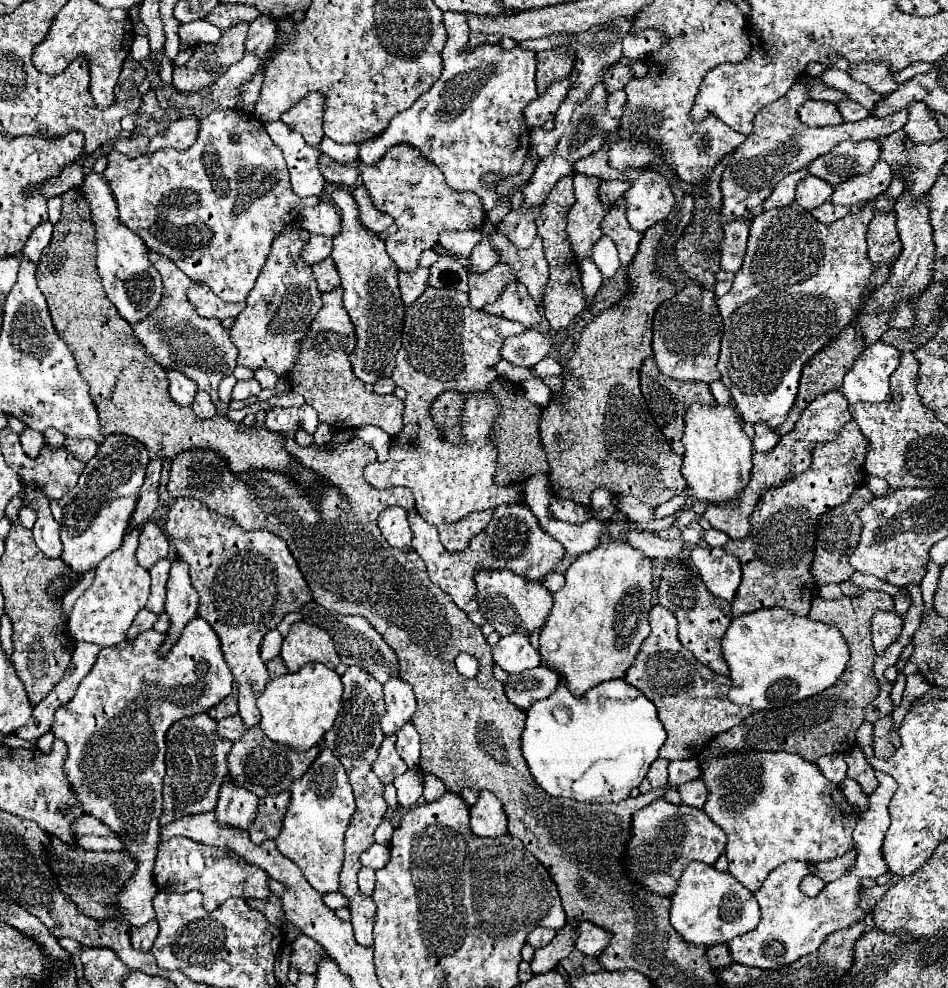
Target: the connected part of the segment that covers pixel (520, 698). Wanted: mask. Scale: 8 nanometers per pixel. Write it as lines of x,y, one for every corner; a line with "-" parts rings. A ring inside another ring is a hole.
548,667
528,669
516,675
508,675
504,683
504,693
512,705
518,709
528,709
532,703
548,697
554,693
558,685
558,675

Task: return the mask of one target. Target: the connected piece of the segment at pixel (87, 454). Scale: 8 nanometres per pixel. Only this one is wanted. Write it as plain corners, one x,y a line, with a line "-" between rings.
66,439
64,441
64,447
66,451
70,451
76,459
80,459
80,463
88,463
96,451
98,451
98,445
94,441
76,441
76,439

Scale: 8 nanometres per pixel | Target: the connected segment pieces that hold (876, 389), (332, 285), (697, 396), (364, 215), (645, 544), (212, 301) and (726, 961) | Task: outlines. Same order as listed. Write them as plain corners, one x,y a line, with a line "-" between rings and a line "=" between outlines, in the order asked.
876,341
854,361
844,377
842,393
850,403
886,401
890,393
890,375
900,365
900,351
882,341
=
324,259
322,263
312,265
312,271
314,271
314,277
318,281
318,289
322,293
332,291
340,285
340,277
338,277
338,271
336,271
336,265
332,263
332,259
=
648,357
642,365
642,371
640,371
640,387
642,387
642,395
646,399
646,405
654,417
654,421
658,423
660,431
664,433
666,441
670,443
672,451
676,455
684,455
684,447
682,447
682,435
684,435
684,415
686,415
686,409
694,403
700,403
700,405
716,405
710,389
706,383
696,383
696,381
690,381
690,383
682,383
682,381
672,381
668,379
666,375
660,373
660,369
656,367
654,359
=
354,187
354,199
358,203
358,209
360,209
360,219
362,219
362,225
368,227
370,231
374,233
380,233
380,231
386,231
394,221
380,213
374,205
372,205
372,199
368,195
368,191
364,187
=
626,533
624,537
628,541
628,545
636,547
638,551
642,551
646,557
654,559
654,557
666,557
670,559
672,555
680,555
682,553
682,543
680,541
664,541
660,537
648,535
648,533
=
206,283
190,287
188,301
194,305
194,309
196,309
196,313
200,313
200,317
212,317
218,321
224,321
228,317
234,319
244,309
244,303
226,303
220,297
216,297
=
719,944
712,947
708,947
706,951
706,959
712,967
728,967
732,965
732,957
730,957
730,951
728,951
727,944

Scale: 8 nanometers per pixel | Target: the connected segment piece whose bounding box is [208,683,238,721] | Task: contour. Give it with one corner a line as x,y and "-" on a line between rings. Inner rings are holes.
234,683
234,691
232,695
228,697
228,701
220,701
216,707
212,707
212,711
208,711
208,715
216,721
224,719
224,717
230,717
230,715
236,715
238,713
238,691
236,691
236,683

